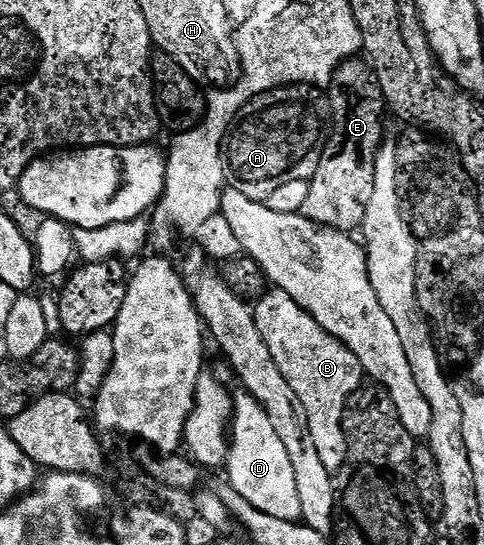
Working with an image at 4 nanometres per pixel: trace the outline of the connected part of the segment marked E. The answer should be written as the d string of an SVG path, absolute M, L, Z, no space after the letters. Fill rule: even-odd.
M363 58L345 59L326 88L332 111L330 134L322 161L309 182L302 214L335 231L352 233L363 228L366 209L374 193L376 155L385 142L386 104L371 66ZM381 142L381 143L380 143Z

